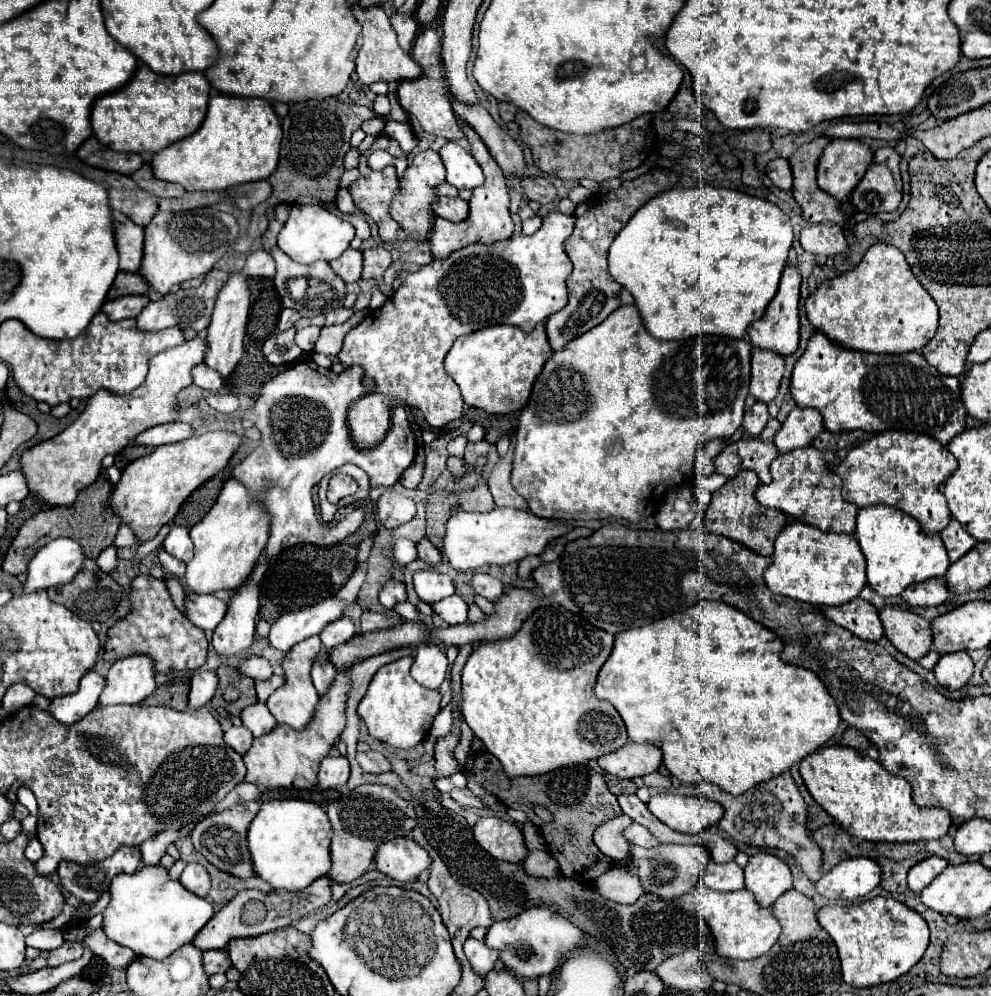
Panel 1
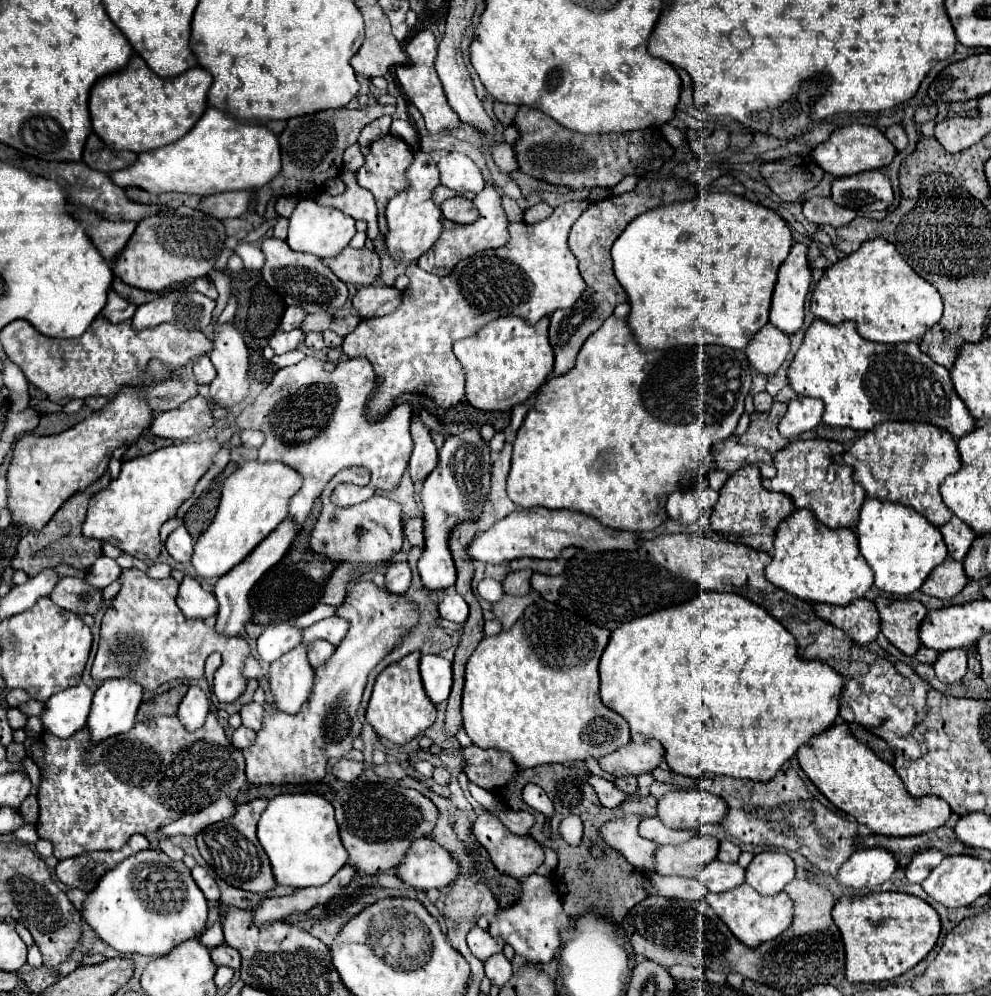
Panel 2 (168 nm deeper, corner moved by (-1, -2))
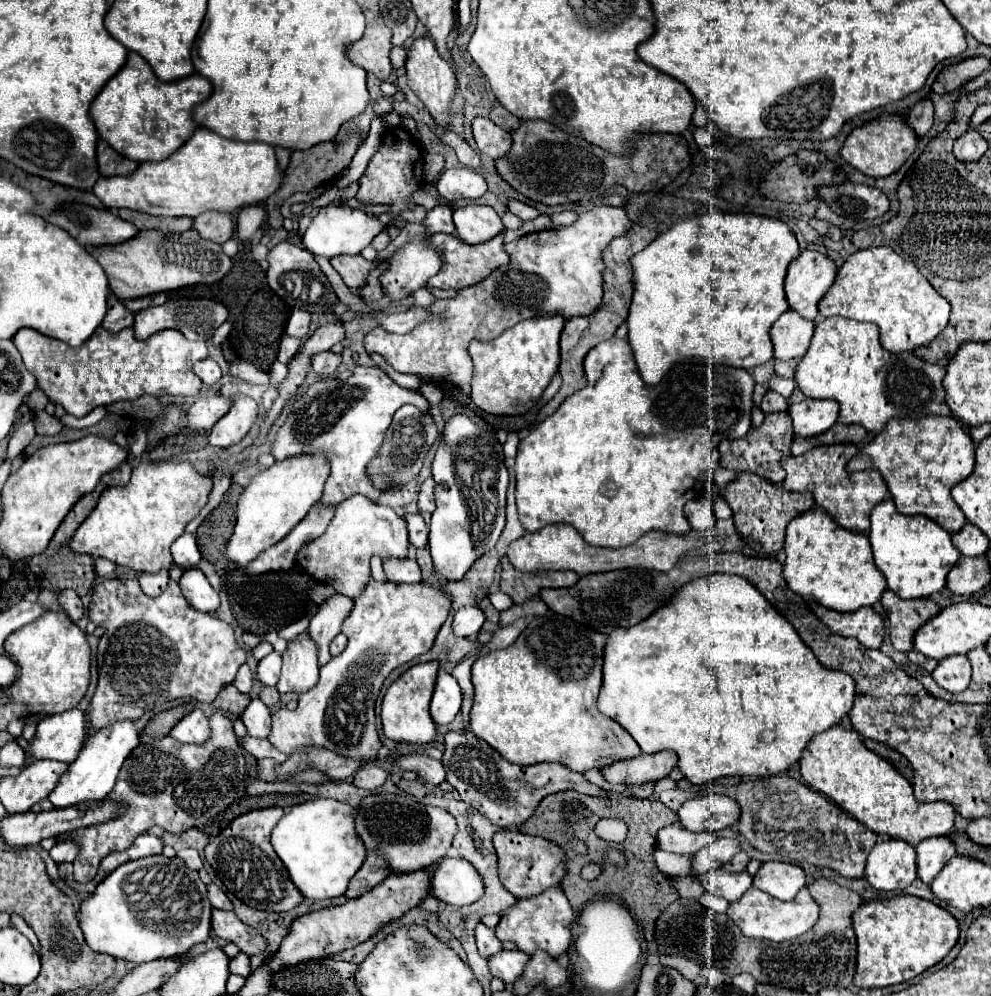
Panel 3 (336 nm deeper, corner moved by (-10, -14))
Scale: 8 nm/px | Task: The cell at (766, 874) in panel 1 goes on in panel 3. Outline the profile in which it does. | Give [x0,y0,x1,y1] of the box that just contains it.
[753,861,805,901]

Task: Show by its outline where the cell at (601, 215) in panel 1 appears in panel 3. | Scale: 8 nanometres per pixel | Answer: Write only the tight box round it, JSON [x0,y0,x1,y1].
[537,217,657,423]

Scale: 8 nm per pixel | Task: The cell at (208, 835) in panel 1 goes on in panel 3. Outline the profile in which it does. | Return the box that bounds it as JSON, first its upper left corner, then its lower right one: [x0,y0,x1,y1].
[205,807,303,911]

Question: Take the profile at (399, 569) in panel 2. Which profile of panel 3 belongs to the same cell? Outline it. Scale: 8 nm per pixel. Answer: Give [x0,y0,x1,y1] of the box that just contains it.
[383,559,421,583]

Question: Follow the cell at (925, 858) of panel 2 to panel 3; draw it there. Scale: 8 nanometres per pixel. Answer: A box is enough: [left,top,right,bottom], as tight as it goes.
[915,835,955,885]

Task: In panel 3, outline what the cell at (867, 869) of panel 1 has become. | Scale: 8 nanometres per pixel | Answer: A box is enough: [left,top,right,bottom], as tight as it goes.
[865,839,917,891]

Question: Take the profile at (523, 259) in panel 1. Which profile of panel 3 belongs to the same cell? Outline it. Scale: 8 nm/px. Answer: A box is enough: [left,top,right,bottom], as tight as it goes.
[365,207,631,395]

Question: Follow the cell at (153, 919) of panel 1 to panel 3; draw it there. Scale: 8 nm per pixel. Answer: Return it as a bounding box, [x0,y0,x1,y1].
[77,855,211,965]

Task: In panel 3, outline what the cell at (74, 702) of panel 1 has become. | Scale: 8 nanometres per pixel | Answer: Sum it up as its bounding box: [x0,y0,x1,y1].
[29,709,85,763]

